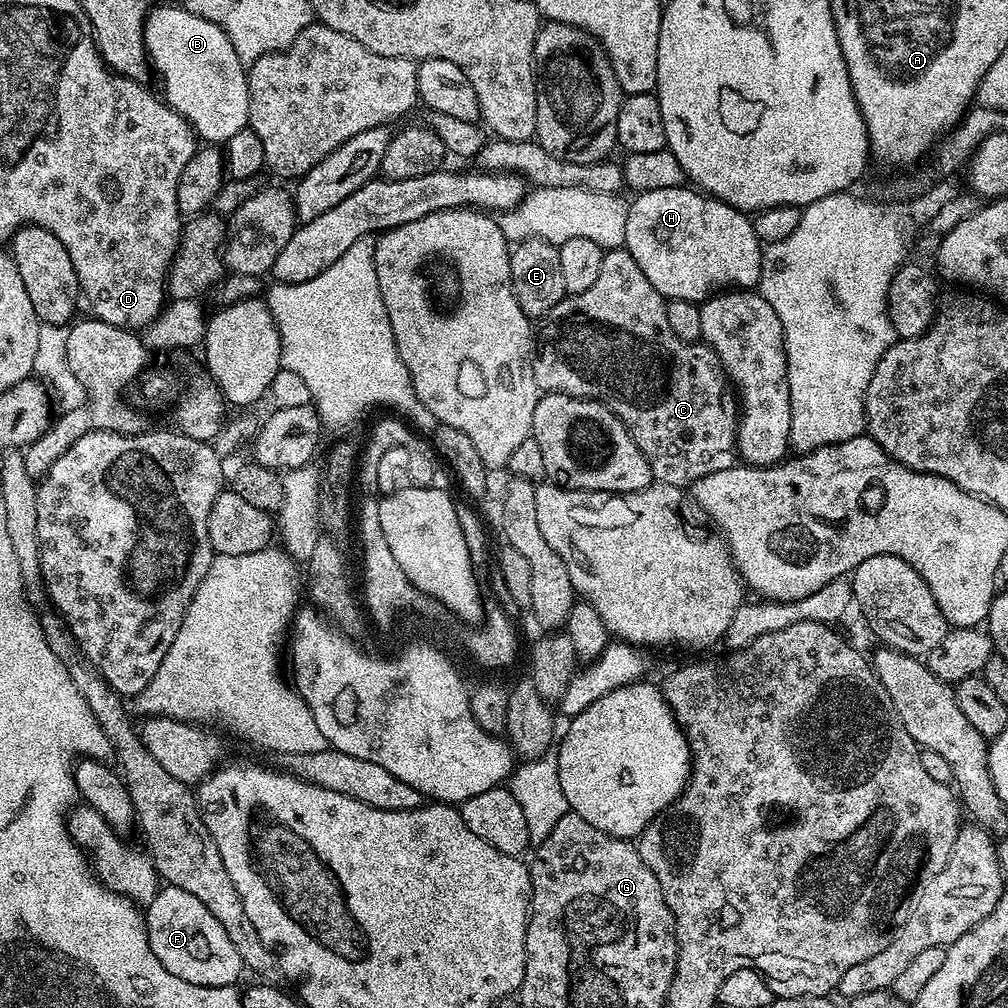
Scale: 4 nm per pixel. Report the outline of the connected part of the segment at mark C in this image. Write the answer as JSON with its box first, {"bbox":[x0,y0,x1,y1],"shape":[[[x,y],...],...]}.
{"bbox":[532,248,738,489],"shape":[[[614,248],[605,251],[602,258],[602,271],[598,274],[598,279],[591,284],[587,290],[582,290],[582,294],[573,296],[565,295],[564,299],[558,302],[556,308],[552,308],[542,318],[541,326],[538,328],[538,347],[534,352],[532,369],[536,379],[537,389],[541,393],[565,392],[571,396],[585,396],[587,400],[602,400],[611,408],[618,419],[625,424],[652,471],[653,481],[678,486],[687,489],[693,484],[697,484],[706,474],[718,474],[718,470],[726,470],[737,463],[738,453],[736,451],[736,426],[738,423],[735,415],[728,416],[728,408],[724,405],[724,384],[726,377],[724,367],[720,364],[716,351],[713,348],[705,347],[703,343],[683,340],[674,334],[670,321],[666,319],[666,301],[658,290],[654,290],[654,285],[642,274],[638,262],[628,253],[627,248]]]}

